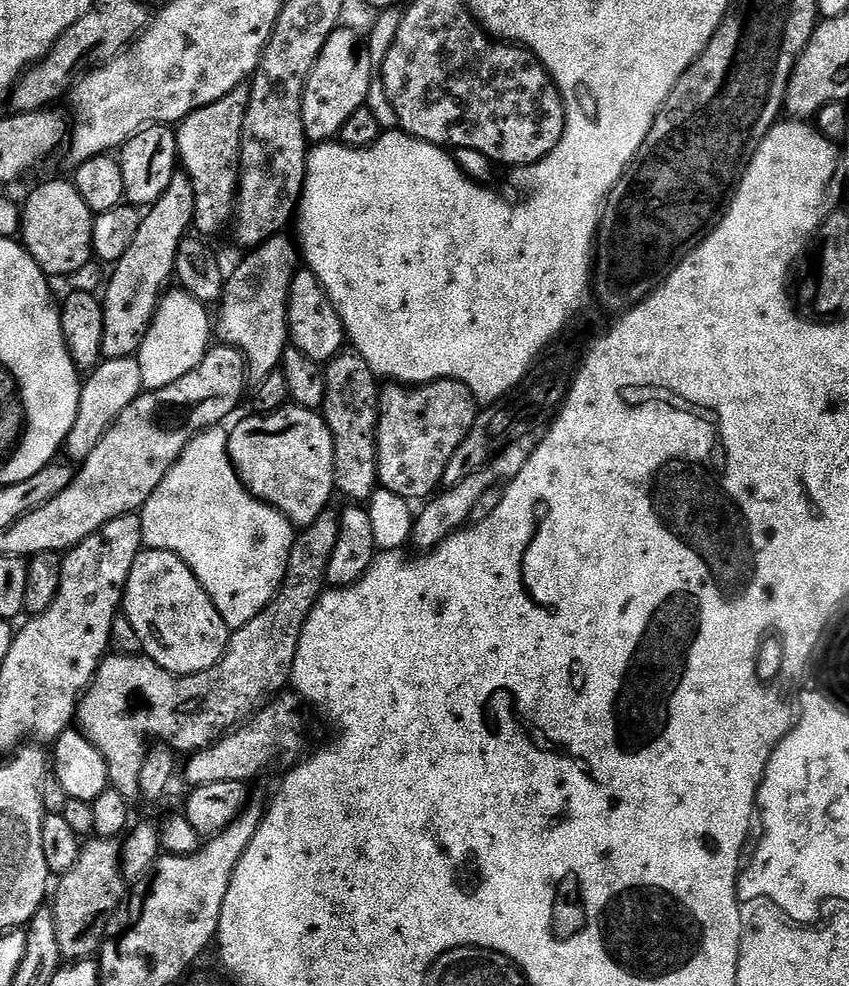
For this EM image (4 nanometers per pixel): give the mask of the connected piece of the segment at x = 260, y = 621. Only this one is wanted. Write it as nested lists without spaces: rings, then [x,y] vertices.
[[[326,510],[314,523],[307,525],[303,529],[304,532],[295,537],[292,542],[292,549],[288,555],[288,569],[284,571],[284,580],[280,584],[280,589],[276,591],[271,602],[265,606],[262,611],[254,618],[250,618],[250,622],[246,622],[246,626],[235,629],[228,637],[228,649],[225,650],[224,656],[217,664],[210,666],[210,670],[205,672],[195,672],[189,676],[177,676],[175,672],[168,672],[162,666],[158,666],[158,662],[154,662],[149,656],[143,654],[137,655],[117,655],[108,654],[100,661],[98,670],[94,674],[94,678],[88,683],[88,689],[80,697],[80,703],[76,706],[75,723],[78,725],[79,731],[84,733],[84,737],[93,744],[102,754],[102,758],[108,767],[108,783],[118,794],[122,794],[125,800],[132,802],[139,797],[140,787],[138,786],[138,774],[142,774],[142,766],[146,755],[146,745],[148,739],[153,736],[153,741],[163,742],[167,747],[171,748],[177,754],[191,754],[200,752],[203,748],[209,748],[211,744],[216,743],[221,736],[233,731],[241,722],[253,717],[265,704],[268,703],[270,697],[278,692],[285,691],[286,685],[289,683],[292,675],[292,663],[296,657],[298,650],[298,638],[302,634],[302,630],[306,626],[306,618],[310,618],[310,610],[314,610],[314,606],[318,602],[320,593],[326,588],[326,573],[328,571],[328,563],[334,554],[334,546],[340,537],[340,516],[332,513],[332,510]]]

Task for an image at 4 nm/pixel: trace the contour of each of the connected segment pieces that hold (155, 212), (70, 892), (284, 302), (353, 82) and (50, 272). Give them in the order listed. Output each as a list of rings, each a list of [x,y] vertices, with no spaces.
[[[183,179],[173,180],[166,194],[143,213],[138,234],[134,234],[134,242],[130,242],[130,250],[116,261],[116,273],[109,278],[108,289],[102,292],[104,329],[100,355],[104,360],[135,357],[156,316],[156,307],[162,299],[160,288],[167,289],[168,279],[173,279],[180,244],[189,235],[196,219],[198,192]]]
[[[96,836],[85,839],[80,846],[78,862],[74,862],[74,866],[70,866],[70,870],[59,877],[60,885],[57,888],[55,885],[50,911],[58,930],[60,954],[65,961],[75,962],[95,957],[106,939],[103,924],[107,922],[108,916],[115,914],[119,904],[121,907],[125,903],[126,881],[118,863],[121,847],[121,841],[116,838],[107,840]]]
[[[288,234],[271,236],[248,256],[227,277],[224,294],[218,301],[218,332],[224,335],[223,343],[237,348],[248,361],[248,375],[259,382],[281,367],[284,349],[289,347],[288,291],[292,277],[298,271],[298,248]]]
[[[341,26],[330,34],[308,79],[303,102],[304,135],[312,142],[335,141],[350,114],[369,103],[371,92],[372,64],[360,49],[355,30]]]
[[[48,180],[40,184],[28,196],[28,201],[23,201],[22,243],[29,254],[38,261],[41,270],[49,277],[72,276],[80,272],[88,263],[93,263],[92,235],[96,225],[94,213],[86,198],[76,189],[75,183],[68,180]]]

